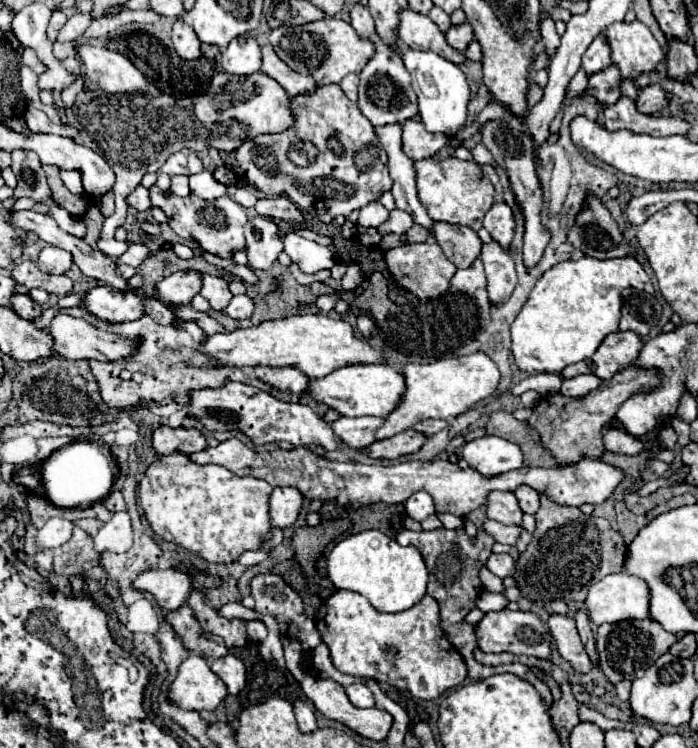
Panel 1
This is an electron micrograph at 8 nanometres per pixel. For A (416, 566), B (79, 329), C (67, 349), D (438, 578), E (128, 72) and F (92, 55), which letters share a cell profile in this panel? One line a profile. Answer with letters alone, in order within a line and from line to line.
A
B C
D
E F

